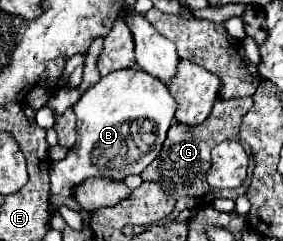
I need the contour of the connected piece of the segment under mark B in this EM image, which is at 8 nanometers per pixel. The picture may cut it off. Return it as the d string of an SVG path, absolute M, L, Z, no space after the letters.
M137 67L119 69L101 77L73 107L77 115L77 143L63 161L51 165L49 201L53 207L49 213L53 215L59 207L83 210L73 199L73 189L89 177L125 179L127 175L141 173L159 155L175 109L177 101L171 97L167 85Z

